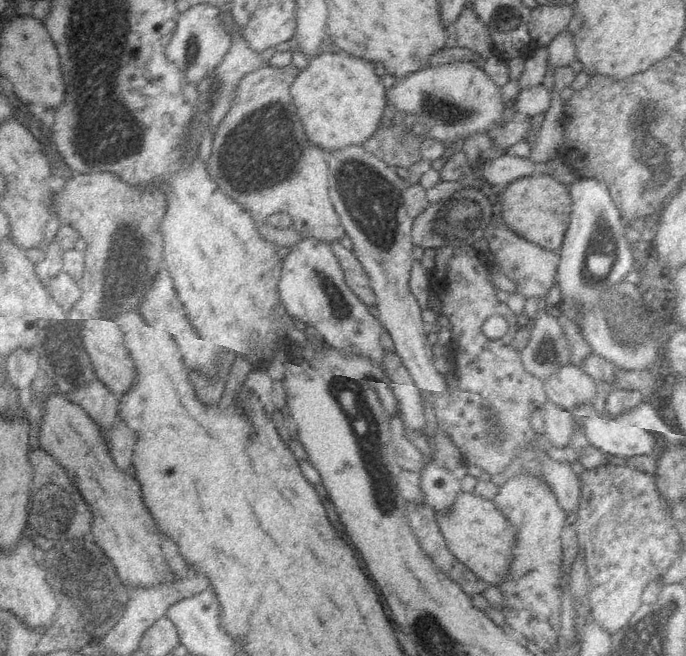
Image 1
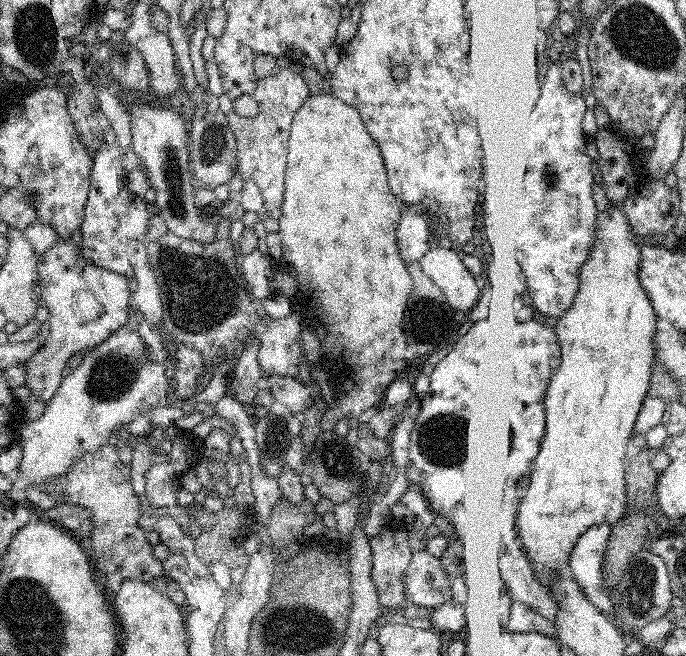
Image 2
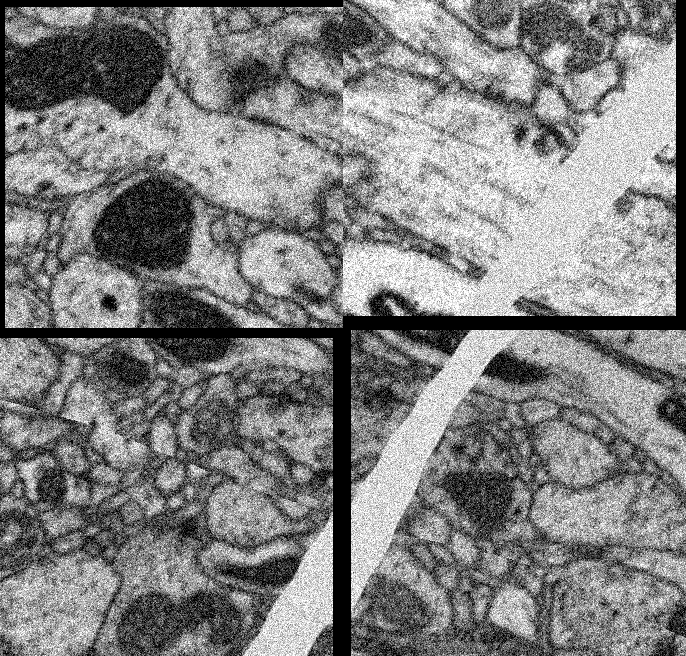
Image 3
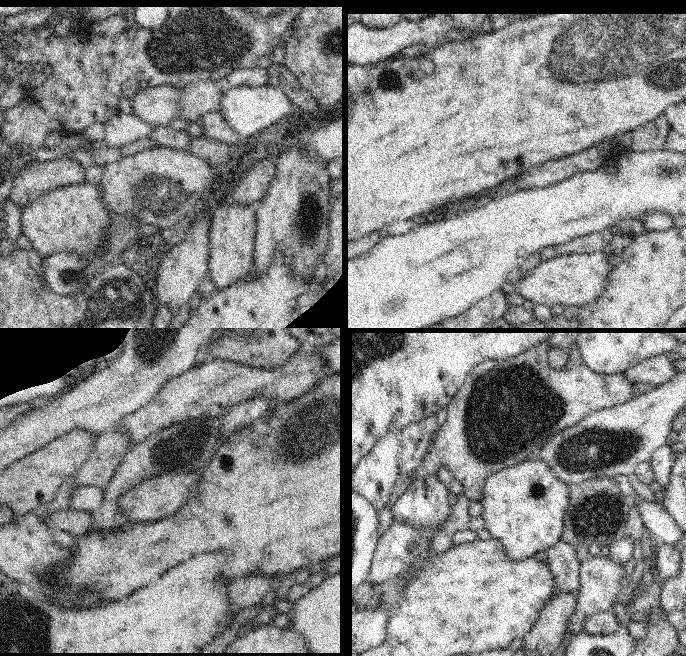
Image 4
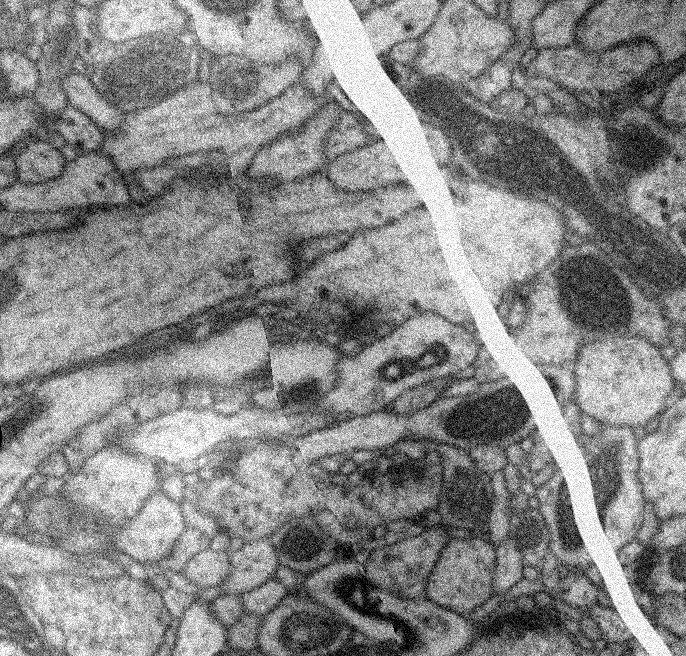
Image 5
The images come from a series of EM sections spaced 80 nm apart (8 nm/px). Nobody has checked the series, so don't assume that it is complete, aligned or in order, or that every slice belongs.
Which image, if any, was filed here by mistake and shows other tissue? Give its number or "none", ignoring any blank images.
2

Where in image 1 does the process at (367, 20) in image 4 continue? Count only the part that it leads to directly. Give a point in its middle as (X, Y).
(145, 606)

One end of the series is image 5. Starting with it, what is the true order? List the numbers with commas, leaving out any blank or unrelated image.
5, 1, 3, 4

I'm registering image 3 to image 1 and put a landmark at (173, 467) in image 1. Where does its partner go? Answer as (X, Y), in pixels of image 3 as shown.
(457, 132)

